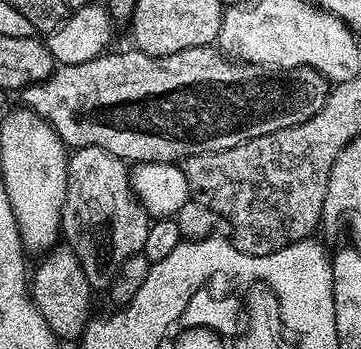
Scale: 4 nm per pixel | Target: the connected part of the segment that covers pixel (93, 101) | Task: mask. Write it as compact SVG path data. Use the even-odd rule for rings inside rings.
M216 47L192 48L191 50L179 50L179 54L170 56L148 56L146 52L130 50L130 52L106 51L104 55L97 56L79 65L60 65L54 67L52 74L41 84L32 84L20 89L20 103L26 108L30 108L39 118L43 118L59 134L59 138L70 149L82 148L83 146L99 146L111 154L115 154L126 162L136 162L137 164L150 164L151 162L163 162L172 164L184 161L186 156L203 154L204 152L218 152L227 150L231 146L239 146L248 140L259 138L263 134L271 134L275 130L283 130L287 126L299 126L307 122L307 118L315 118L319 110L323 110L323 102L327 102L329 97L330 81L319 75L314 68L287 68L284 70L270 71L262 64L246 64L238 62L224 54Z

